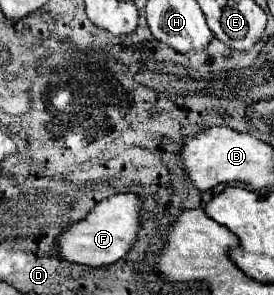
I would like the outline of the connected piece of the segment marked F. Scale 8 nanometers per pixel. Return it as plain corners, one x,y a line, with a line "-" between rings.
116,194
108,200
102,200
96,204
96,208
76,226
70,226
68,232
64,232
58,238
58,254
70,262
88,264
94,268
108,266
124,258
130,248
138,240
140,232
140,220
142,220
144,200
138,194

